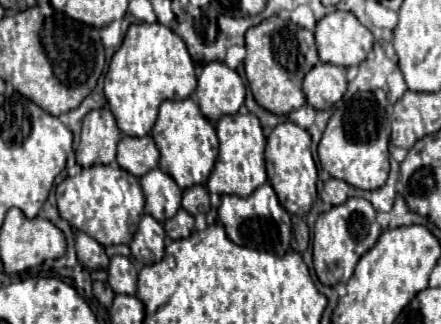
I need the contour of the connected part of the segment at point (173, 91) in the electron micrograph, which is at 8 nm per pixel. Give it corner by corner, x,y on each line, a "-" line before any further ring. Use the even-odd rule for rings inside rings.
162,23
130,25
104,79
104,95
122,133
144,137
152,131
158,107
166,99
186,99
196,89
194,61
184,41

